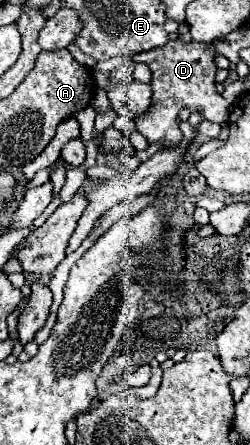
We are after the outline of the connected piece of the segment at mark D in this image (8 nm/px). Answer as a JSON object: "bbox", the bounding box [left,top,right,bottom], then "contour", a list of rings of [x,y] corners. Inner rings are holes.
{"bbox":[134,39,230,147],"contour":[[[170,39],[164,47],[156,51],[144,51],[134,55],[134,61],[146,63],[152,69],[152,91],[154,91],[154,105],[148,113],[136,119],[138,131],[148,139],[148,143],[162,141],[164,147],[176,147],[182,139],[182,131],[178,127],[178,113],[188,107],[190,111],[202,111],[204,119],[210,119],[218,125],[226,125],[230,115],[230,105],[222,99],[214,85],[214,75],[218,71],[214,59],[216,51],[212,51],[212,43],[196,43],[196,41],[182,41]]]}

